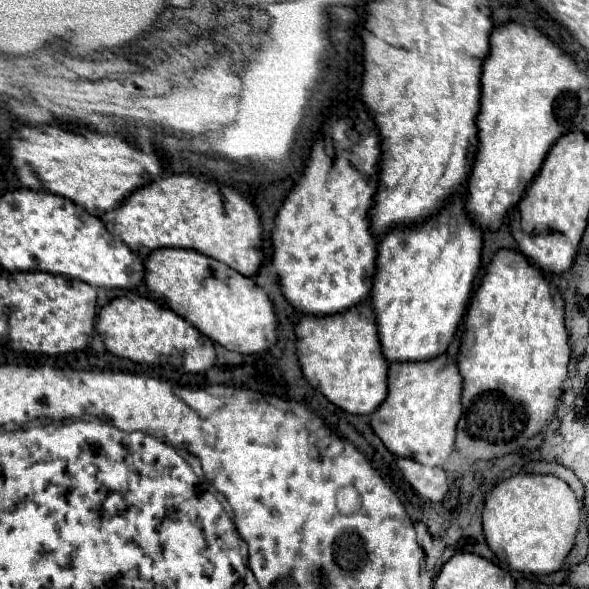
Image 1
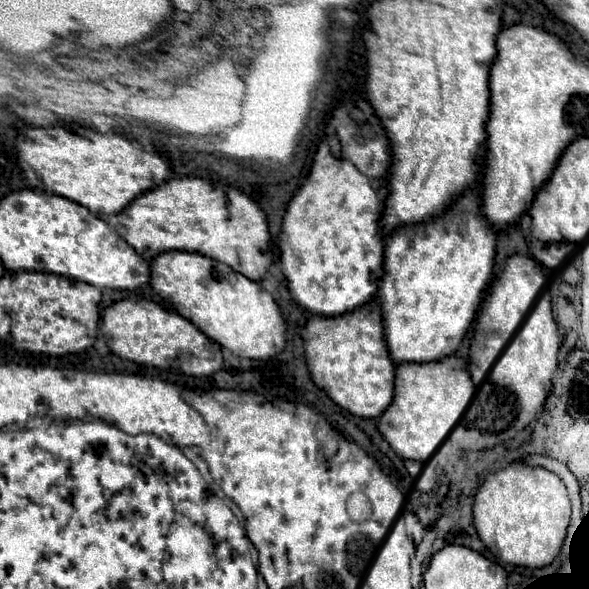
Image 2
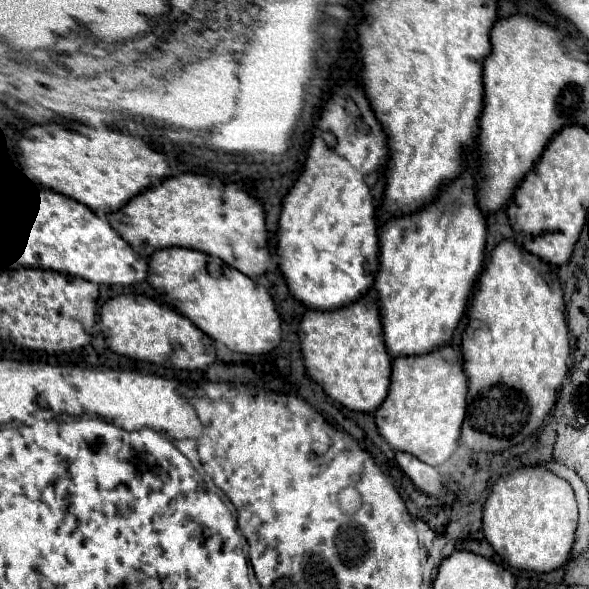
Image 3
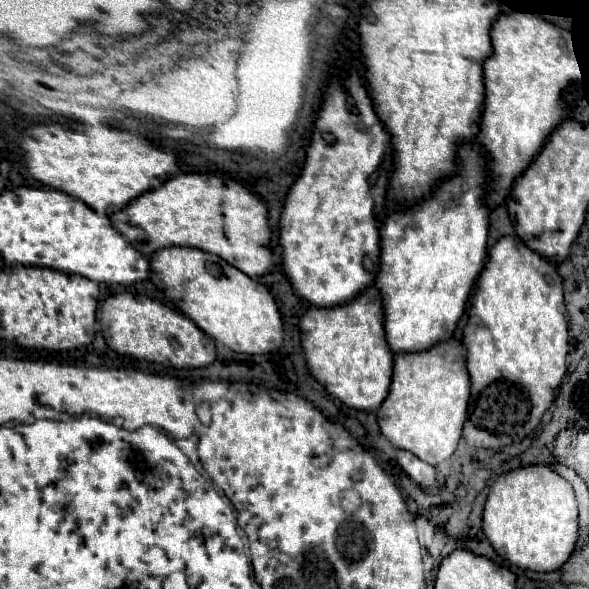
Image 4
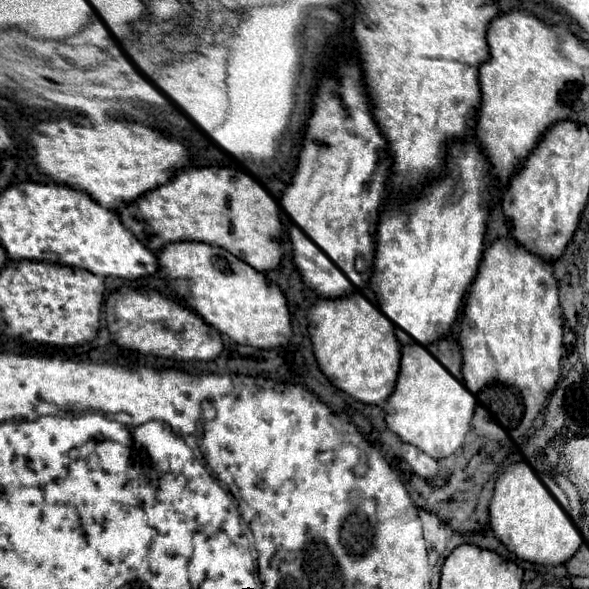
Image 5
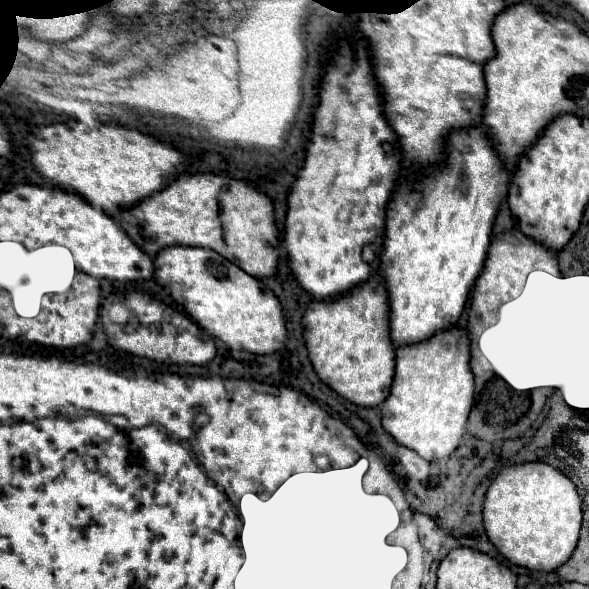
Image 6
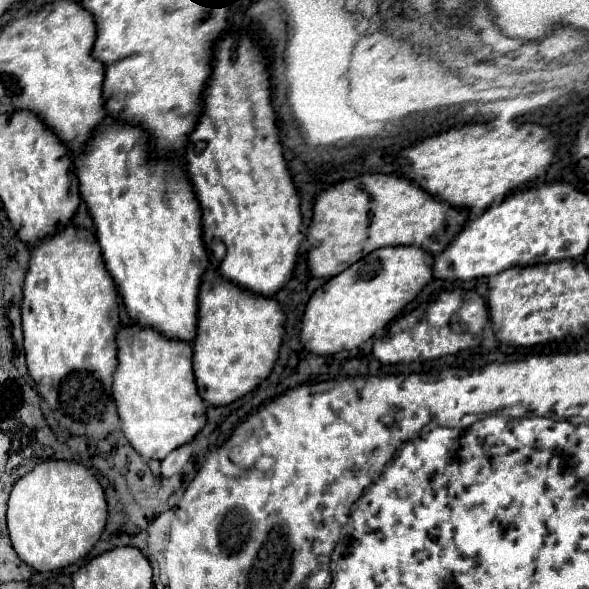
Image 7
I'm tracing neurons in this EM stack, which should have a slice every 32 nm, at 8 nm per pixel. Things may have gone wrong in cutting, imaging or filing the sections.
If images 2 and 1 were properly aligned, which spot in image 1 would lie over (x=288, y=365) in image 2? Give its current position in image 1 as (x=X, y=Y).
(x=281, y=360)

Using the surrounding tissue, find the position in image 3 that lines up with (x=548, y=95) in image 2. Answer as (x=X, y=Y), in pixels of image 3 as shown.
(x=539, y=89)

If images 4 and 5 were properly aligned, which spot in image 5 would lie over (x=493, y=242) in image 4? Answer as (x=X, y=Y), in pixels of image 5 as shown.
(x=488, y=247)

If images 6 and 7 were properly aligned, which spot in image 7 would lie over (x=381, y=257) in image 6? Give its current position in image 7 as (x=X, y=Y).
(x=207, y=257)

